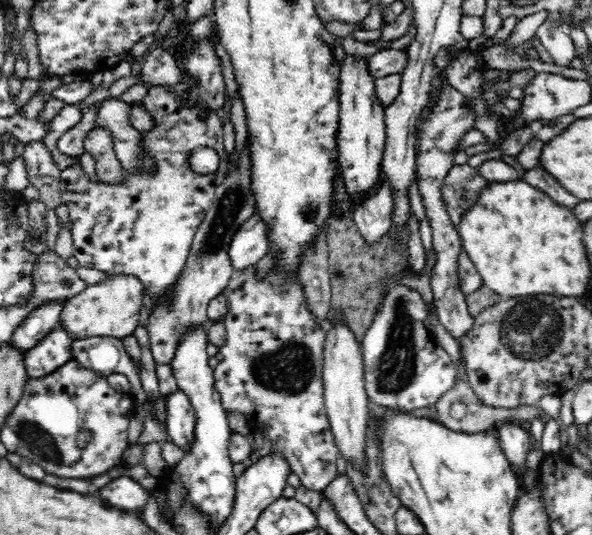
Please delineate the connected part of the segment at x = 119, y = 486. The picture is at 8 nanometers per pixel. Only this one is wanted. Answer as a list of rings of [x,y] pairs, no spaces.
[[[120,476],[102,486],[97,496],[116,509],[133,513],[145,508],[149,492],[132,477]]]

